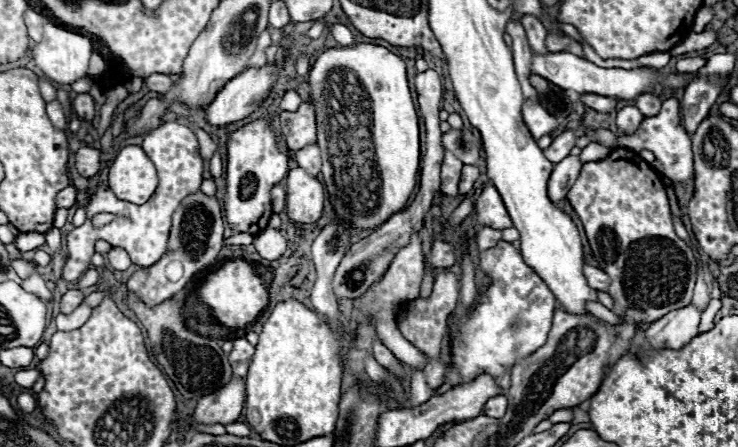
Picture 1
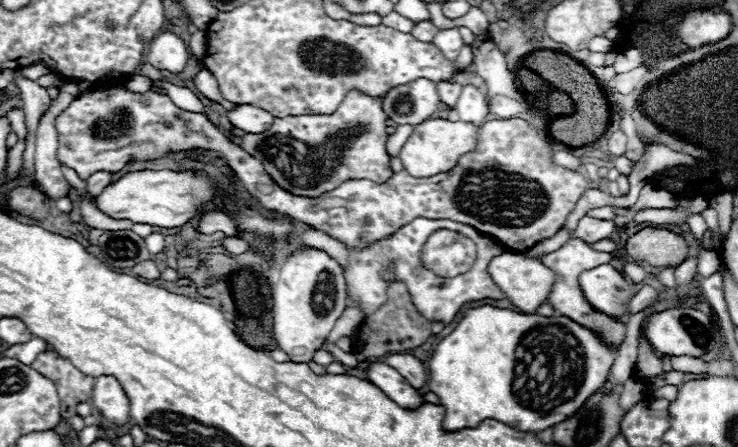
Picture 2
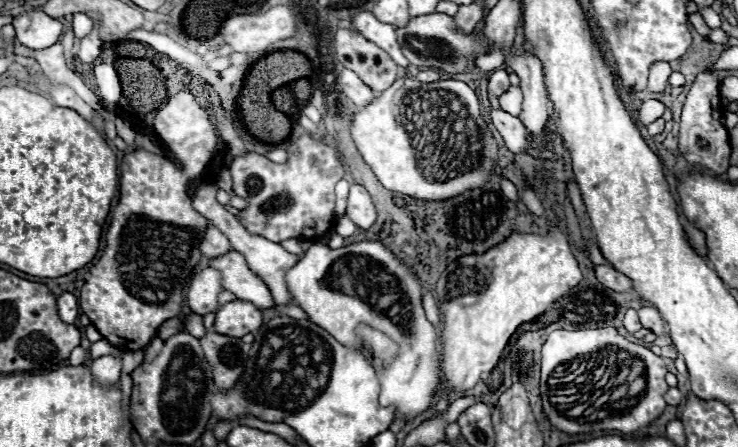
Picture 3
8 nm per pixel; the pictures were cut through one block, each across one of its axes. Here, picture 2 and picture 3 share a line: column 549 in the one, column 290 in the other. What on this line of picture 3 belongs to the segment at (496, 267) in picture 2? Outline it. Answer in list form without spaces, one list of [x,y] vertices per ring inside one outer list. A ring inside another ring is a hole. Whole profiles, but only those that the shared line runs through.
[[[366,240],[338,250],[312,244],[284,278],[294,304],[298,304],[312,322],[328,330],[338,342],[360,348],[360,338],[354,328],[364,322],[386,332],[400,344],[396,360],[380,372],[382,406],[396,406],[398,414],[410,420],[434,402],[440,388],[438,332],[424,316],[422,296],[416,296],[422,294],[422,282],[416,272],[386,250],[382,242]],[[360,292],[366,296],[358,296]]]

